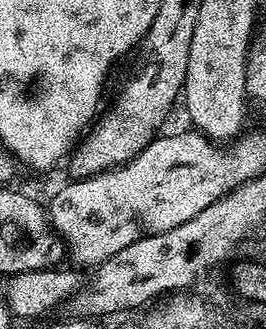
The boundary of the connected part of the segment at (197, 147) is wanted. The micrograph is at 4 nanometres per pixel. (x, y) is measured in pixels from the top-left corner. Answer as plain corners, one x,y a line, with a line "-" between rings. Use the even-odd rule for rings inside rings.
198,130
190,131
179,132
176,136
160,135
127,164
121,165
120,168
110,168
108,172
98,172
96,176
72,179
72,184
65,185
52,198
51,208
49,204
51,226
63,239
66,255
70,259
72,256
79,264
98,266
138,239
173,230
175,226
196,217
201,210
205,210
211,203
217,202
235,189
231,184
189,184
189,168
223,168
209,156
209,152
223,154
223,146
208,139

